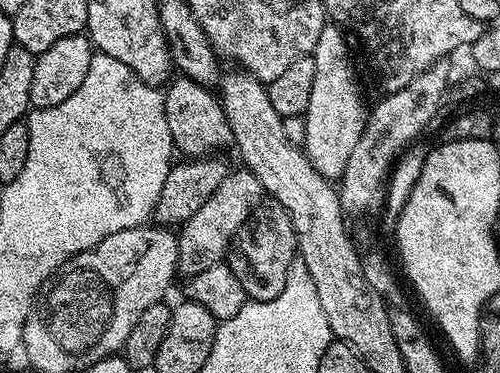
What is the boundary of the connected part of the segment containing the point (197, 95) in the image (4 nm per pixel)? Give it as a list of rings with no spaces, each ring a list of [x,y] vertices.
[[[178,77],[165,88],[164,94],[164,117],[168,117],[168,133],[172,133],[175,152],[182,154],[183,151],[186,157],[210,157],[221,152],[218,151],[221,147],[231,146],[228,117],[222,108],[221,98],[211,88]]]

